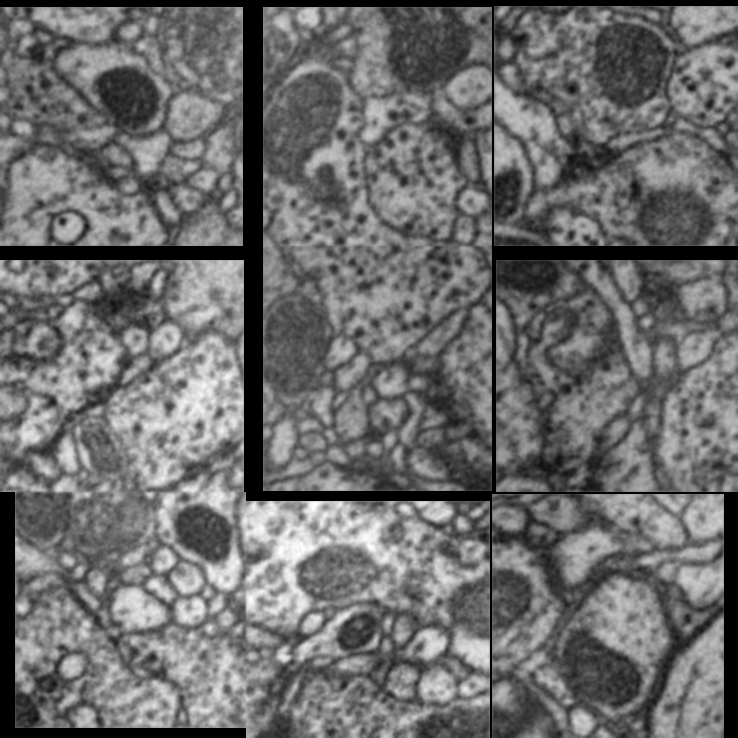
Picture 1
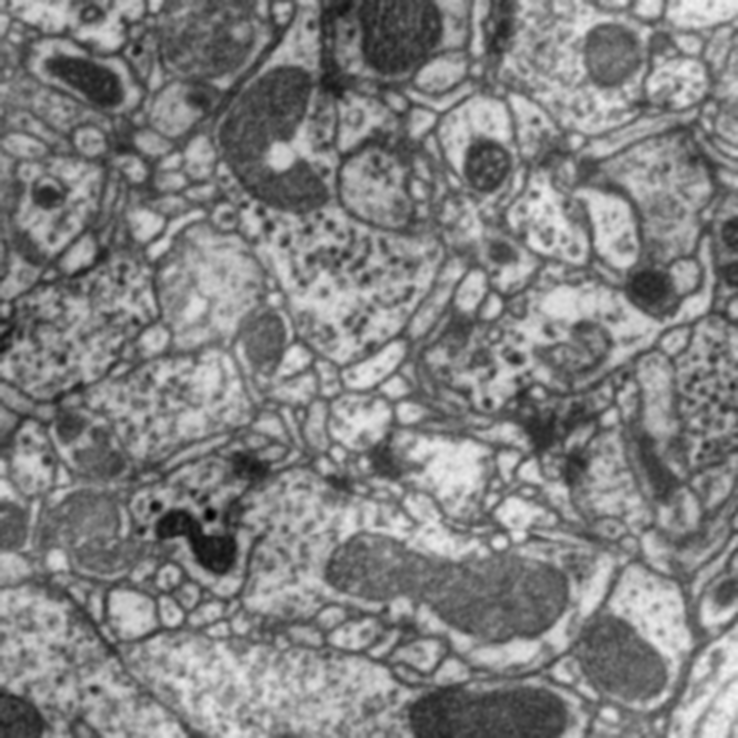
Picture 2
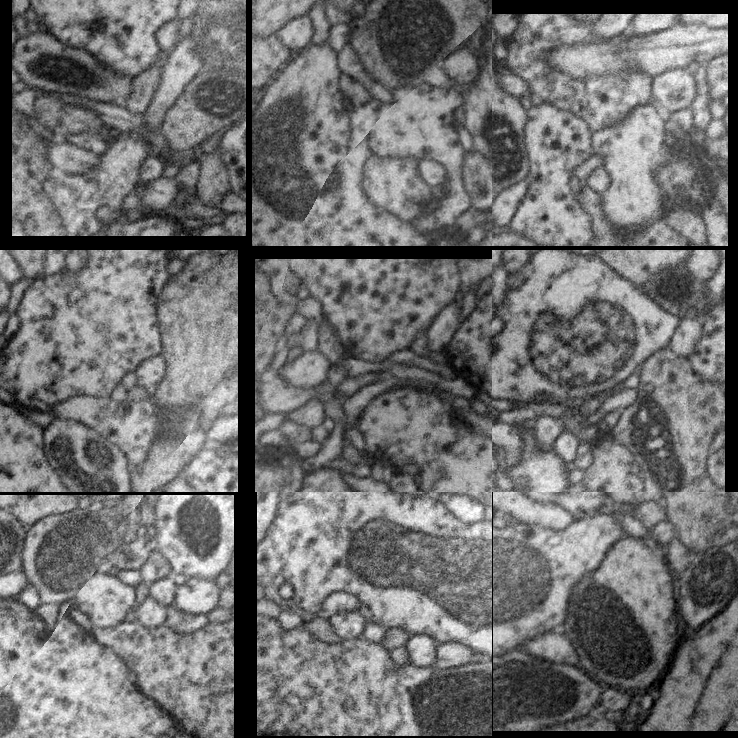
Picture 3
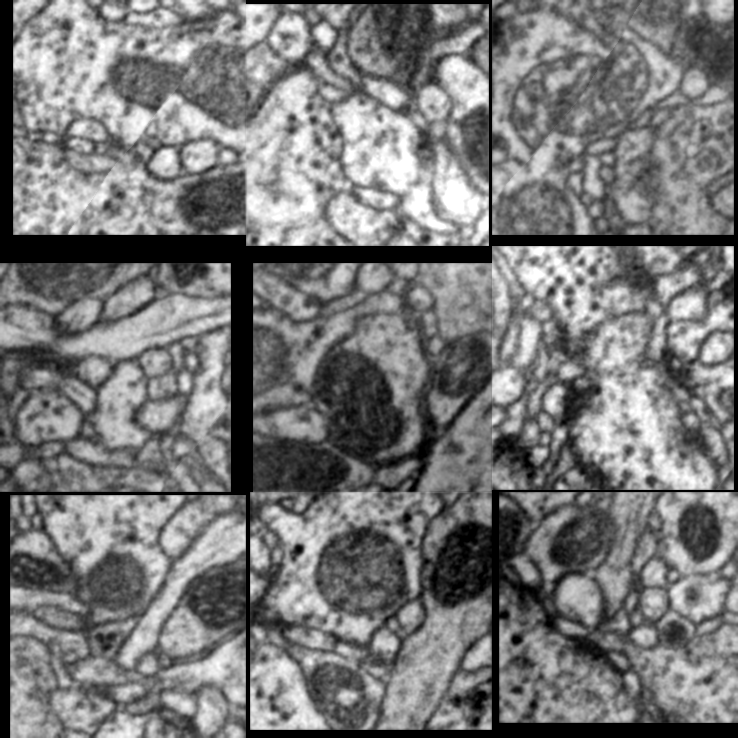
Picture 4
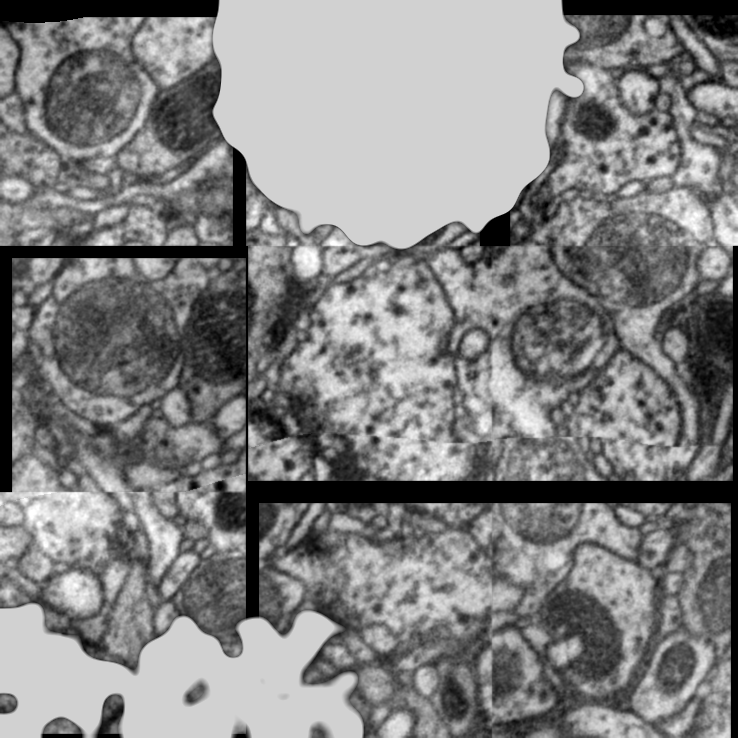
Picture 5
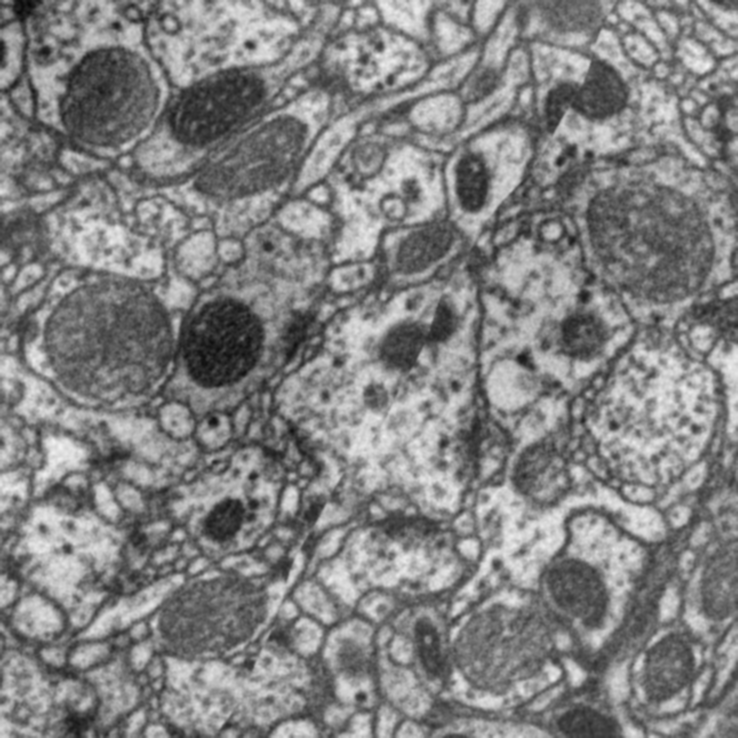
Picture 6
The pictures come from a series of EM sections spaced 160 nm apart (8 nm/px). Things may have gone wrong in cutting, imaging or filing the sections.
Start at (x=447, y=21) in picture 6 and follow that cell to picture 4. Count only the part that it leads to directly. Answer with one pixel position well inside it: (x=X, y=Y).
(x=174, y=318)

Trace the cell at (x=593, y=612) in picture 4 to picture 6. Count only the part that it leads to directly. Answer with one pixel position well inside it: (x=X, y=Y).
(x=37, y=620)

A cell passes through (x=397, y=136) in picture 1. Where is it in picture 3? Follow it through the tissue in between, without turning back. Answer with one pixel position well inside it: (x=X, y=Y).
(x=394, y=184)

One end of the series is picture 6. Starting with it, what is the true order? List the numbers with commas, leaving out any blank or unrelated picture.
6, 5, 4, 3, 2, 1

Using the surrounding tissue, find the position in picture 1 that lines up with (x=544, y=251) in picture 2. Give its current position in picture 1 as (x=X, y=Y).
(x=562, y=266)

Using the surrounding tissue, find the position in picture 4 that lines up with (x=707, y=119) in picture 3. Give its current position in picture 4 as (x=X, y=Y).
(x=193, y=392)

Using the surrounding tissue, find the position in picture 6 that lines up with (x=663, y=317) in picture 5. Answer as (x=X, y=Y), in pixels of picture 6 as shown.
(x=689, y=312)

